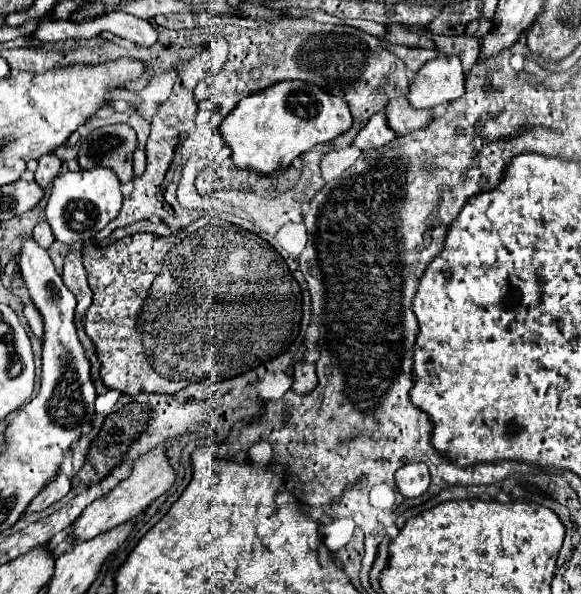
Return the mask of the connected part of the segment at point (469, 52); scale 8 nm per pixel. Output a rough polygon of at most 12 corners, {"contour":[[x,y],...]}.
{"contour":[[424,26],[404,28],[458,56],[466,74],[480,58],[476,36],[438,36]]}

